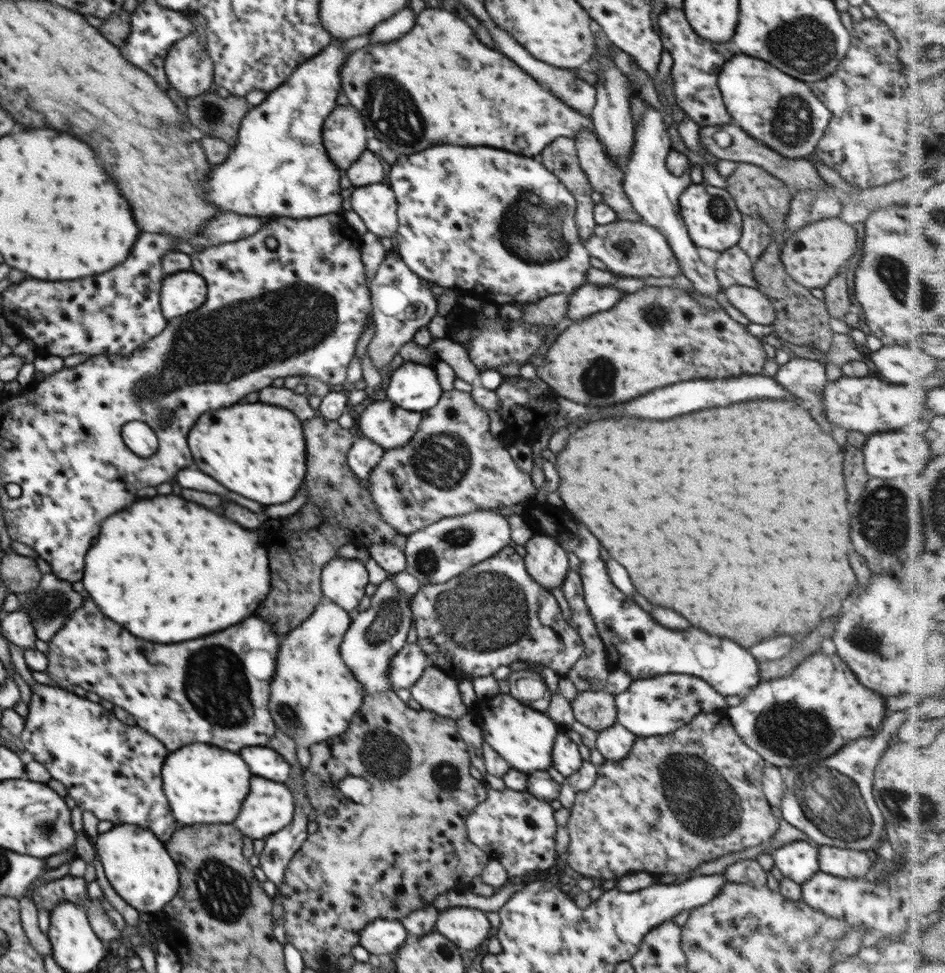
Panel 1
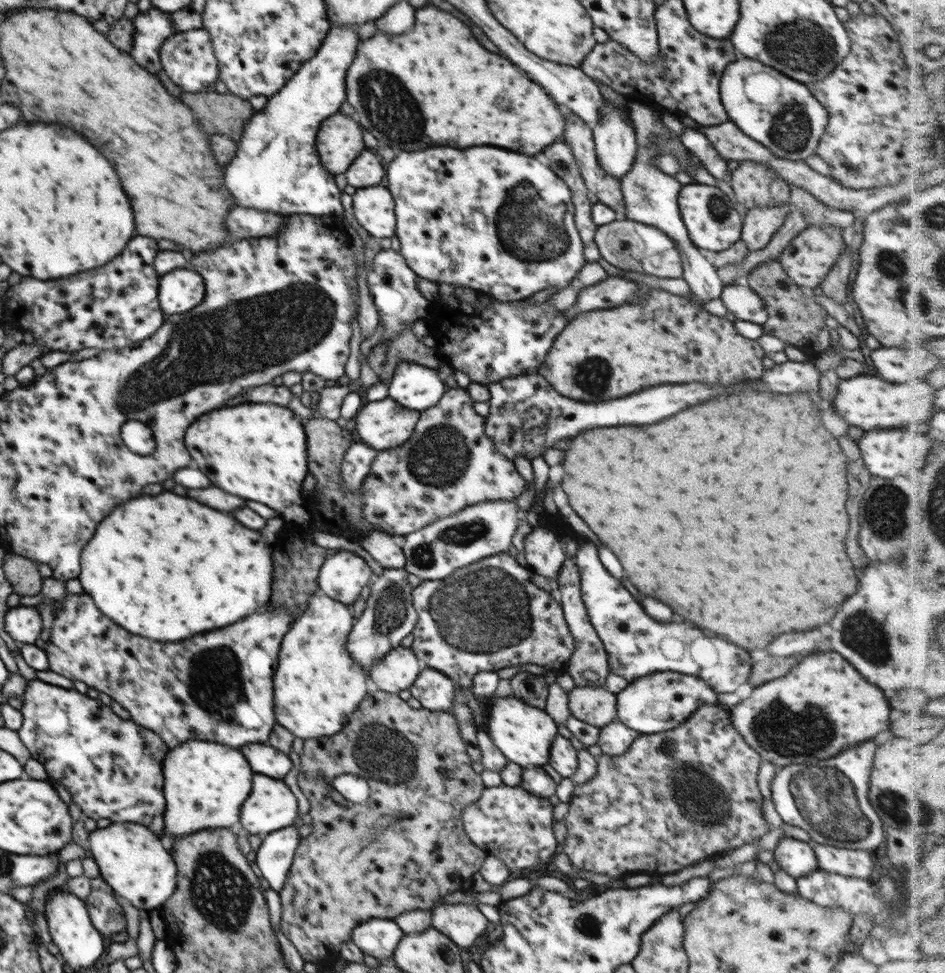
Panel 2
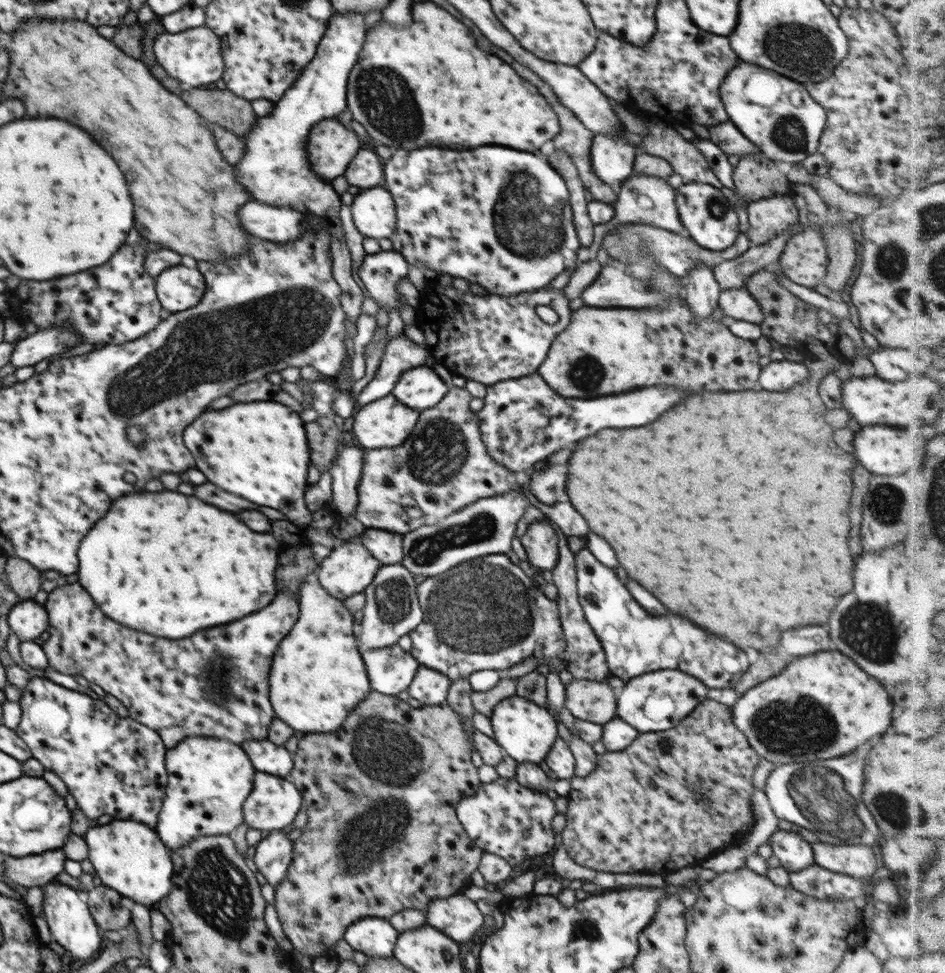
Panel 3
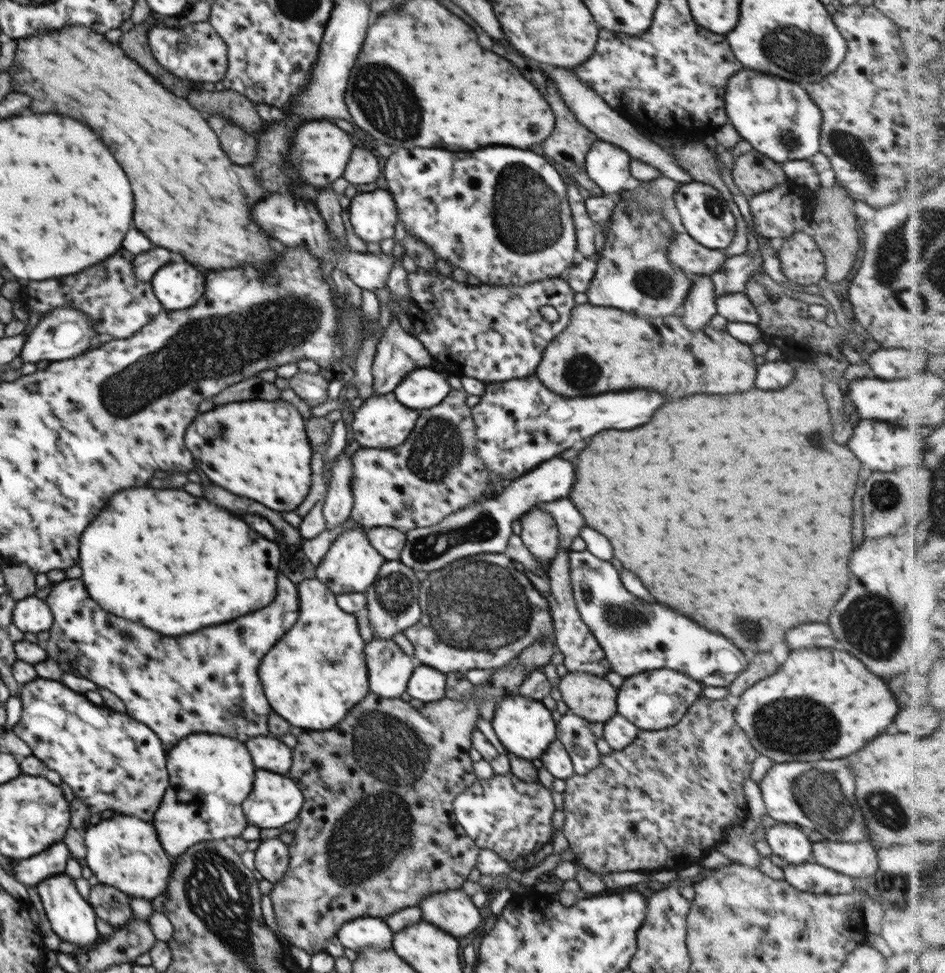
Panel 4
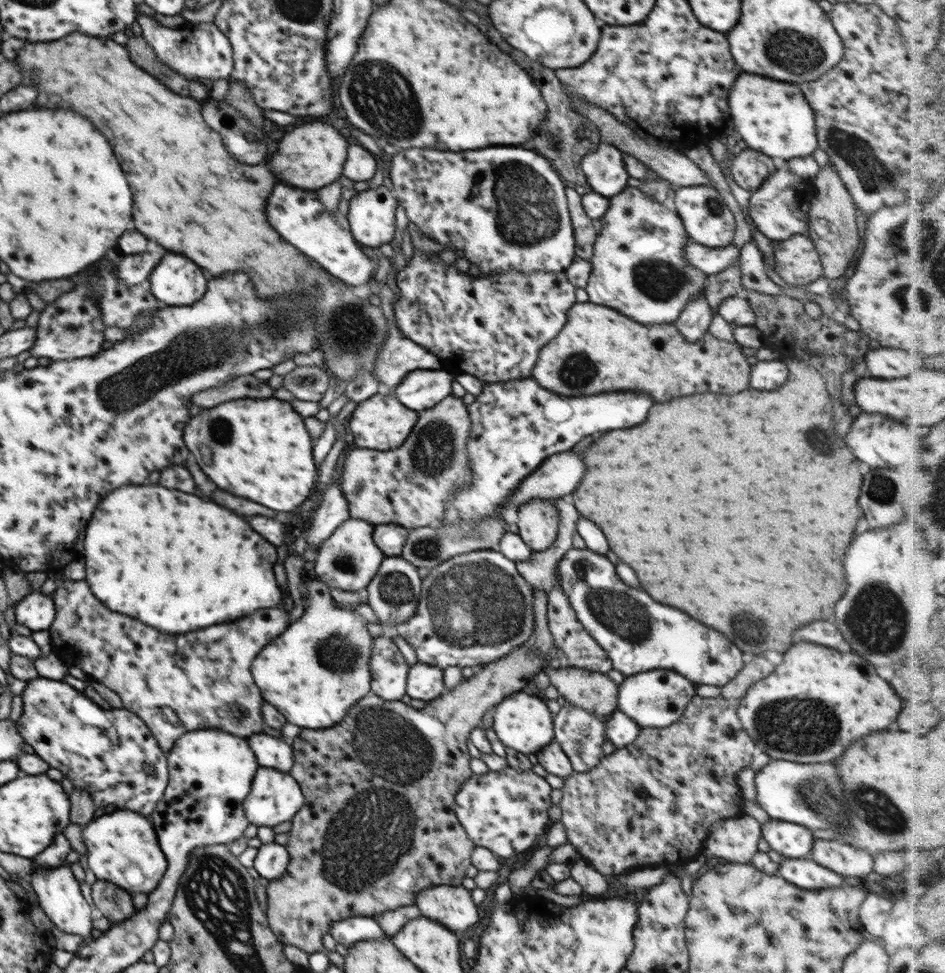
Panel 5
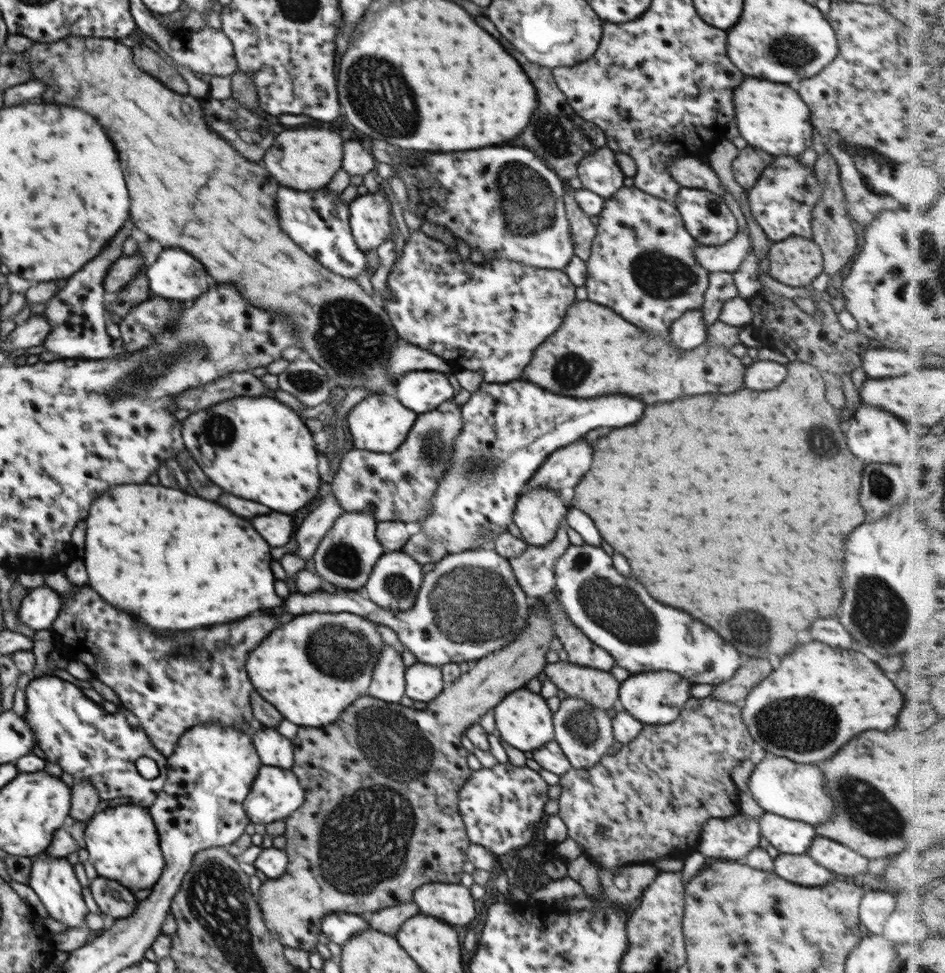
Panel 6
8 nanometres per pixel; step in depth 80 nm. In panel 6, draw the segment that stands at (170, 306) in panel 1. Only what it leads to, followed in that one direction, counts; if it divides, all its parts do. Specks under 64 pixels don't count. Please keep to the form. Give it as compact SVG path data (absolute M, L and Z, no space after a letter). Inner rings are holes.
M164 248L145 275L152 294L168 300L190 303L210 286L208 271L180 248Z

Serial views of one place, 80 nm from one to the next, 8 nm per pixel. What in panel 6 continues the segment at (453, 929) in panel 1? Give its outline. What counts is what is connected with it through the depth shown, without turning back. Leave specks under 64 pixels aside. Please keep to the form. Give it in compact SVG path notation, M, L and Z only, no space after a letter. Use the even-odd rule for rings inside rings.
M447 882L424 884L413 892L413 902L418 905L420 913L435 916L440 921L448 922L451 926L466 926L476 918L474 900L468 887Z

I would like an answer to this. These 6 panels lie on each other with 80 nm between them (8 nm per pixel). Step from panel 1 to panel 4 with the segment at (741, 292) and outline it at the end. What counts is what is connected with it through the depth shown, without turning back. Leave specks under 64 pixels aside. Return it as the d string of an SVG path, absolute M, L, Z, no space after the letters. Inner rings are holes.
M732 293L719 296L716 301L717 313L728 322L759 323L759 312L744 293Z

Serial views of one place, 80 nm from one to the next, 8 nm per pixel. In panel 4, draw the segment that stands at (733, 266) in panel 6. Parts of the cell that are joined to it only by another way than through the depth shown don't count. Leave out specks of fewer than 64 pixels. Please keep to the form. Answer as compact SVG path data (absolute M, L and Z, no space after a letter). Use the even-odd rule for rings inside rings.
M674 233L667 246L669 261L684 272L711 275L728 258L724 249L712 250L695 242L688 233Z

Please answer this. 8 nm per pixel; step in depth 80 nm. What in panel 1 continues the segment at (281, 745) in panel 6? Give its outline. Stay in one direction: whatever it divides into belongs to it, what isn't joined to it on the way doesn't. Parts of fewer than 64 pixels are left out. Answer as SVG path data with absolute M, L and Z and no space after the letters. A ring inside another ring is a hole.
M248 746L240 750L240 756L252 770L252 774L274 782L286 782L291 776L291 764L268 746Z

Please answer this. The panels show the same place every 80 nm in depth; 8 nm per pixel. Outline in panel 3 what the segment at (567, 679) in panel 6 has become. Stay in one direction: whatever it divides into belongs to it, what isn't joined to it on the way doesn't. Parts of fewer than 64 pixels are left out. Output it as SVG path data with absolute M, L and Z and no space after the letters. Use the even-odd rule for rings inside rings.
M574 678L565 685L565 707L577 719L606 725L610 720L617 718L617 693L605 681L594 682L585 678Z

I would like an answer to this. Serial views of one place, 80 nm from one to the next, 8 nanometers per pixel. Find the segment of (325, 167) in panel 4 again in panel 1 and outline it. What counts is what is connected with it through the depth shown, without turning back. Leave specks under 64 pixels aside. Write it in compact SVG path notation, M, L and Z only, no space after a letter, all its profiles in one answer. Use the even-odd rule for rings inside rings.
M338 105L323 124L323 141L330 160L342 172L367 149L370 134L358 109Z

